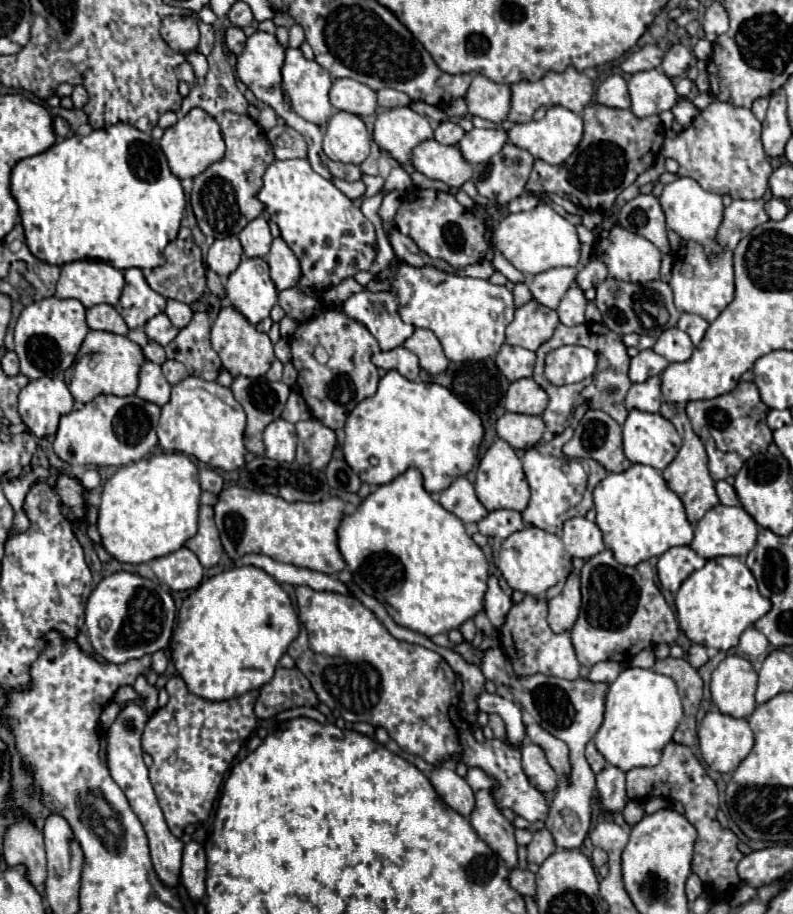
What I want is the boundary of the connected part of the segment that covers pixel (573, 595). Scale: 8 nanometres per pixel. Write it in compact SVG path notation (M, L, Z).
M571 573L563 591L549 599L549 625L555 633L567 631L573 627L577 613L581 607L581 593L579 593L579 577Z

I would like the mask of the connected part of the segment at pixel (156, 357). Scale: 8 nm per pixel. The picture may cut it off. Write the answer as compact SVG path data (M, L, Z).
M149 341L149 343L143 347L143 353L145 353L145 357L147 357L149 361L153 361L153 363L157 363L157 365L165 363L165 359L167 359L163 347L161 347L159 343L155 343L155 341Z

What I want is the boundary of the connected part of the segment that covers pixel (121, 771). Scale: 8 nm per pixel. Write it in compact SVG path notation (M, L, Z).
M129 701L127 705L121 707L117 719L113 721L113 725L107 729L105 739L107 739L107 767L111 777L115 779L115 783L123 789L133 813L139 817L147 839L149 839L149 849L151 849L151 859L153 859L153 867L159 875L159 879L169 885L175 887L179 883L179 873L181 873L181 855L183 855L183 843L169 831L163 811L157 803L157 797L153 793L153 785L149 781L149 771L147 765L143 763L143 751L141 751L141 735L145 729L149 715L147 711L135 703Z

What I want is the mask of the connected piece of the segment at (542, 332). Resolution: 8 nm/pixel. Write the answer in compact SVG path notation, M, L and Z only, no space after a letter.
M529 301L515 311L515 319L505 329L505 343L535 351L553 335L557 323L557 311L537 301Z

